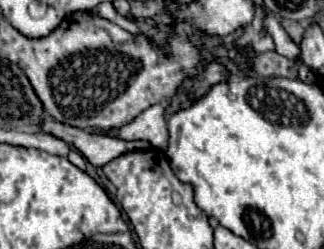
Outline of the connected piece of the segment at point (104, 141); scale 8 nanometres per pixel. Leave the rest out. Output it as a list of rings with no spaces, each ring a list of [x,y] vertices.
[[[46,118],[42,128],[52,132],[54,136],[66,140],[68,144],[76,146],[82,152],[82,156],[92,166],[104,166],[104,164],[112,162],[112,158],[118,158],[120,154],[128,154],[132,150],[148,150],[150,148],[150,142],[146,142],[146,140],[128,142],[128,140],[122,140],[122,138],[106,134],[106,132],[90,134],[90,132],[80,130],[80,128],[60,124],[60,122],[52,120],[52,118]]]

